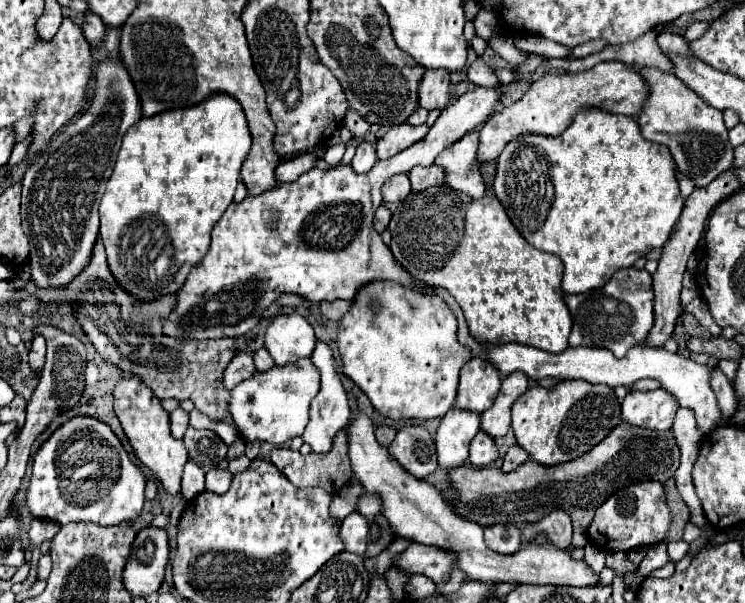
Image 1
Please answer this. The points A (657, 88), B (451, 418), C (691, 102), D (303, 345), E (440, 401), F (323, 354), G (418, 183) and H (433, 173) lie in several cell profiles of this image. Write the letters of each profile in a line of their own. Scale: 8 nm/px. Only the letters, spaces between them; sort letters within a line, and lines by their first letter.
A C
B
D
E
F
G H

